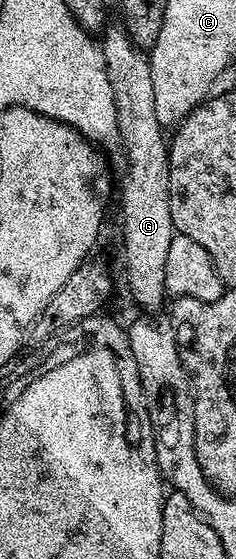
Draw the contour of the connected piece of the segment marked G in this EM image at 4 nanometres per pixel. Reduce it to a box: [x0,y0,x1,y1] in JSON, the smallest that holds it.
[101,20,175,308]

